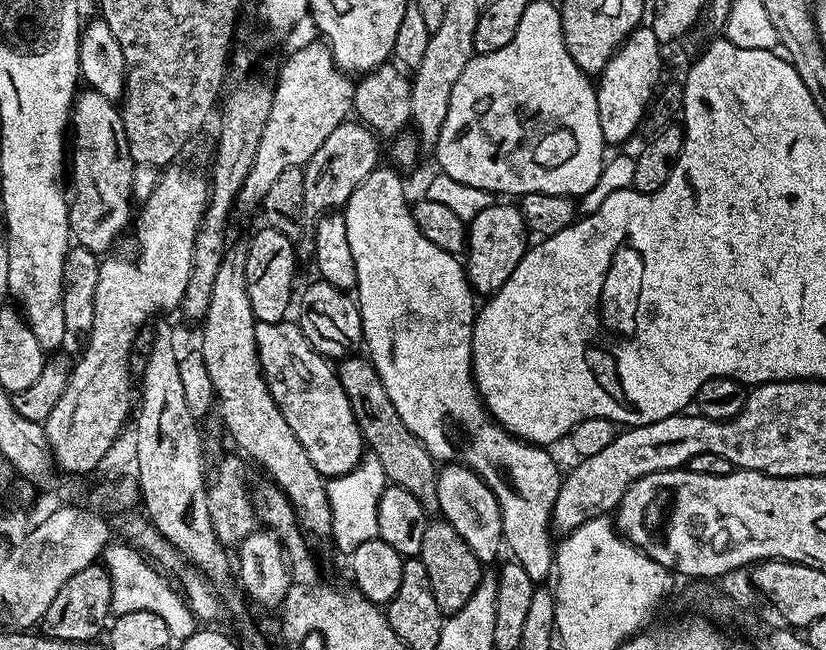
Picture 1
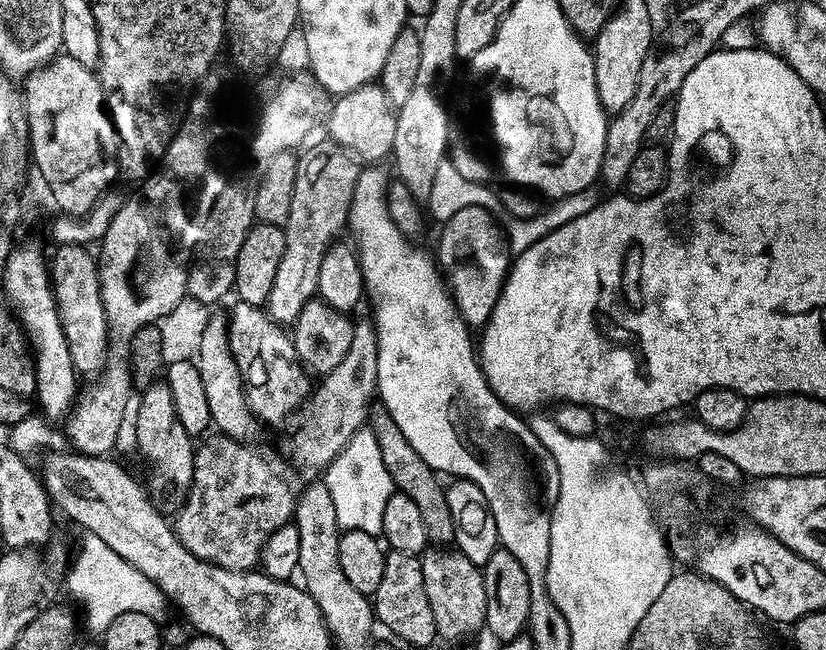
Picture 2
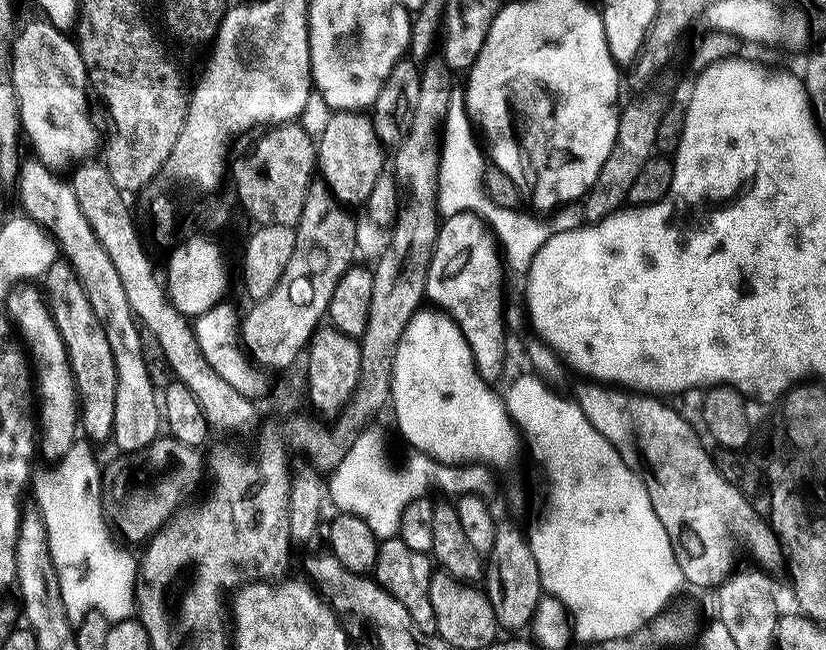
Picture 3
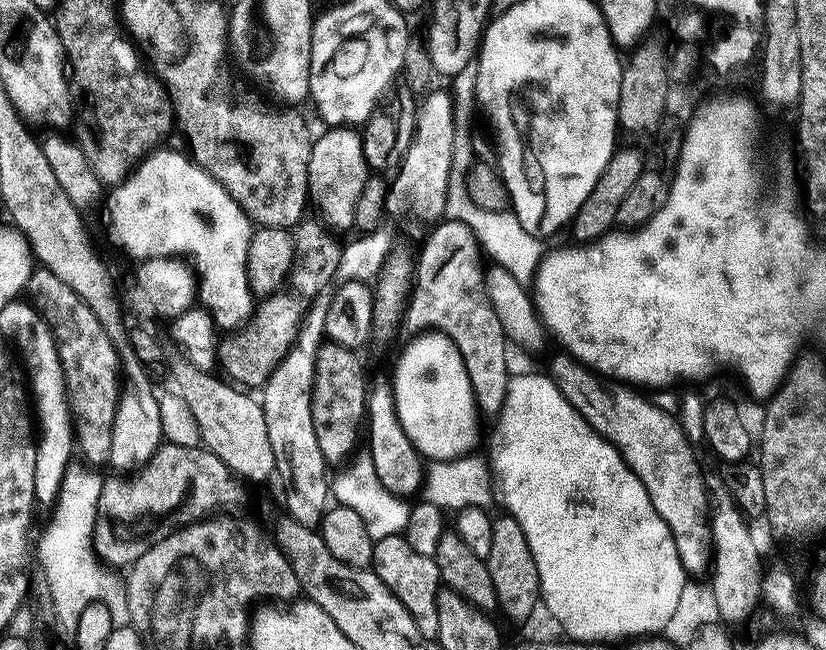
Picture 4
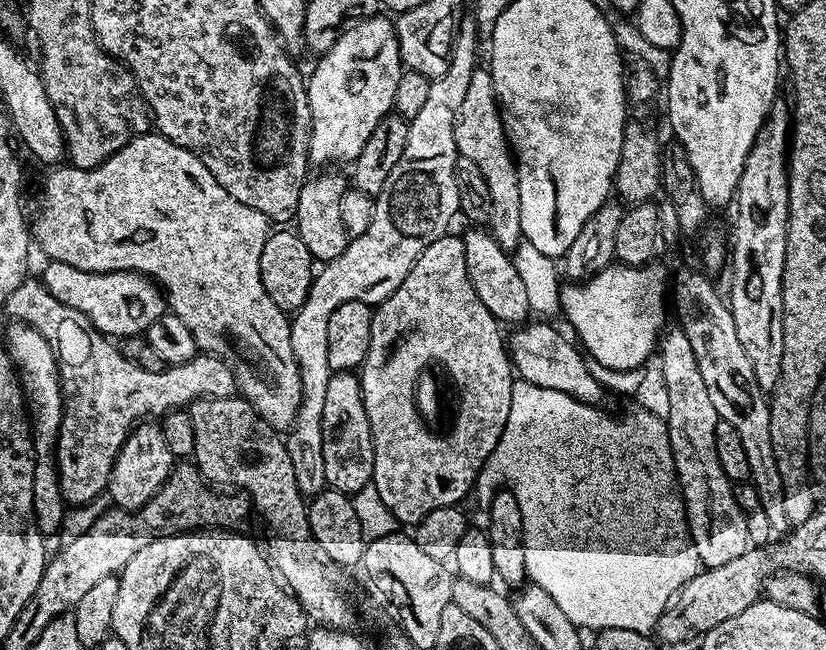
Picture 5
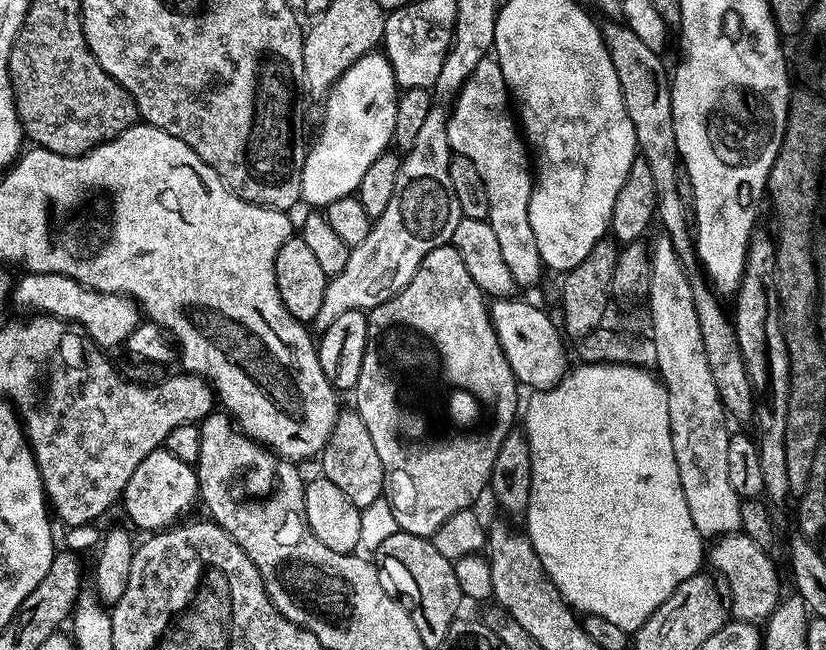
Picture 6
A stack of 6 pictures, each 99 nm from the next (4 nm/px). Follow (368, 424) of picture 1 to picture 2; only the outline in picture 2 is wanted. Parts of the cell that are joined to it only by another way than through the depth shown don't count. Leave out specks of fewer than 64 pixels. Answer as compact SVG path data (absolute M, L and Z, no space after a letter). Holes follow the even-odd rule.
M373 411L370 416L370 427L372 433L378 438L378 448L382 450L382 462L386 466L386 470L390 470L393 485L399 491L405 492L418 505L418 510L422 513L422 523L426 525L429 545L451 545L456 539L454 518L450 518L450 506L446 506L446 488L443 483L440 485L441 477L433 468L426 466L426 462L422 462L422 458L418 458L414 446L410 446L410 442L406 442L406 434L402 434L402 430L398 430L394 418L390 418L388 412Z

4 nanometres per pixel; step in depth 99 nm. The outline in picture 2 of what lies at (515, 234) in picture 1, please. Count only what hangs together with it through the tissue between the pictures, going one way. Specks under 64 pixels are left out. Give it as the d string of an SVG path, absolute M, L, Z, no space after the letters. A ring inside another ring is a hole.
M466 206L454 214L454 218L443 221L440 232L440 256L438 267L448 285L452 299L460 316L469 329L480 330L492 318L500 291L508 279L510 267L509 243L503 227L496 225L497 217L485 208Z

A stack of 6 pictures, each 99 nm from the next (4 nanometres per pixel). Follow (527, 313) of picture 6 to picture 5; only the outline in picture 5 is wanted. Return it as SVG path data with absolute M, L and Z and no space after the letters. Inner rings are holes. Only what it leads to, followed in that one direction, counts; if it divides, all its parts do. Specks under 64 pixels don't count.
M532 323L517 327L517 332L510 336L510 359L515 375L536 386L565 392L579 400L595 401L595 396L601 394L602 387L592 376L585 353L579 347L576 349L572 345L573 341L563 337L558 328L551 323Z

